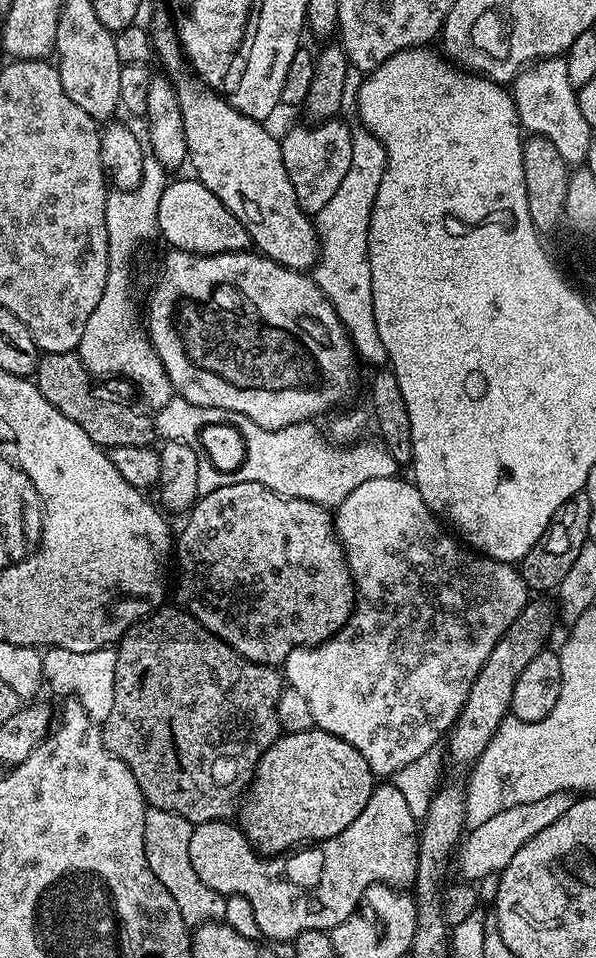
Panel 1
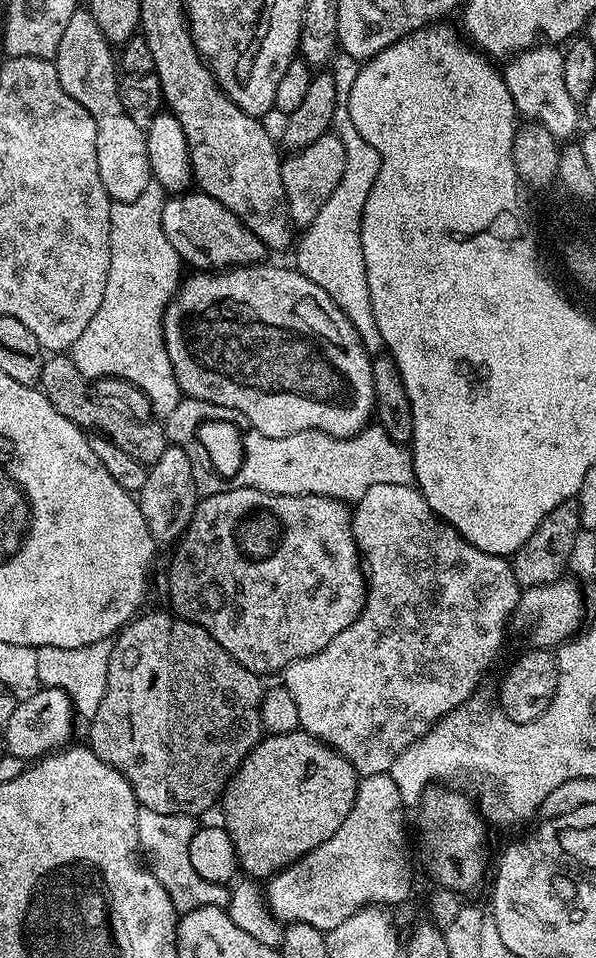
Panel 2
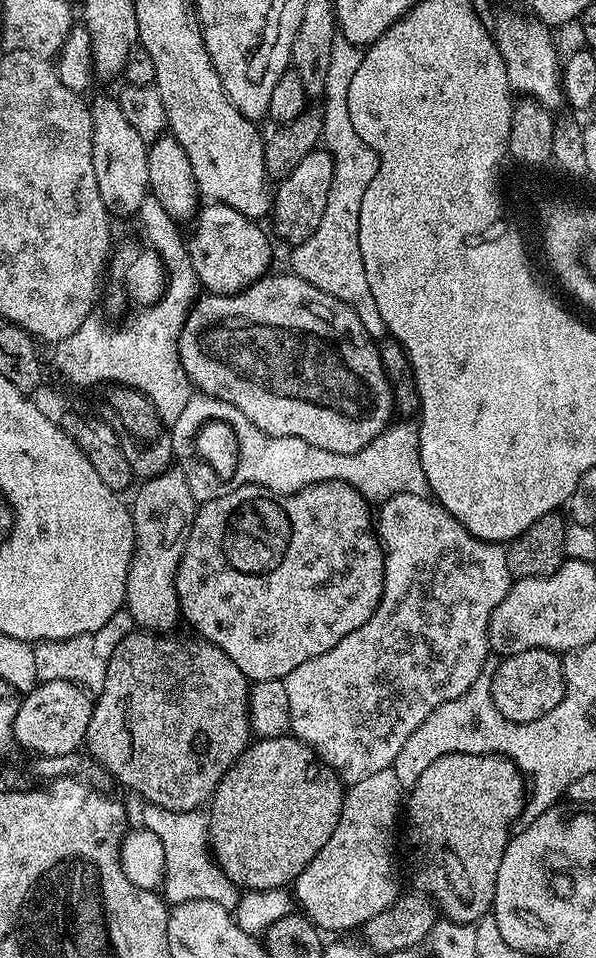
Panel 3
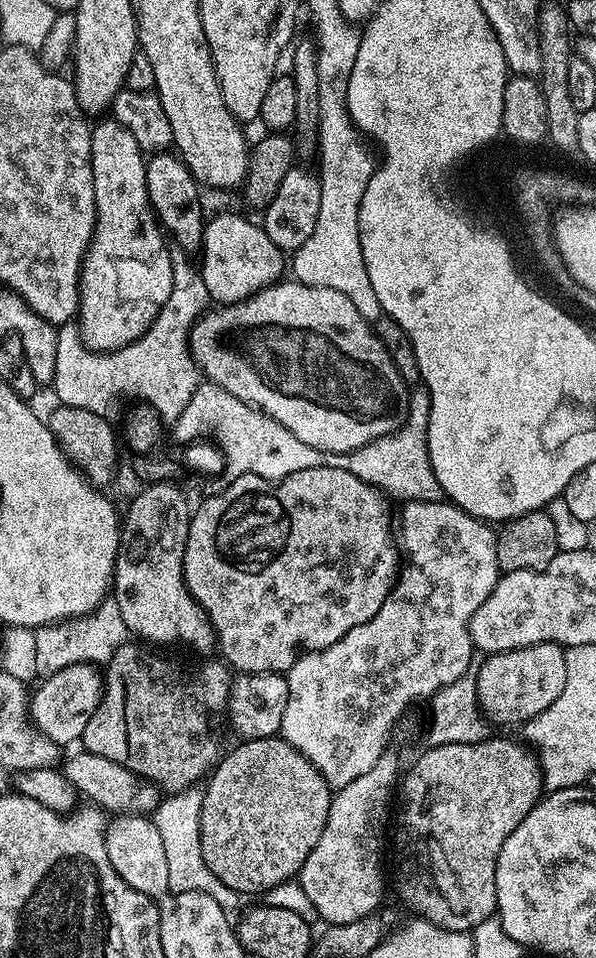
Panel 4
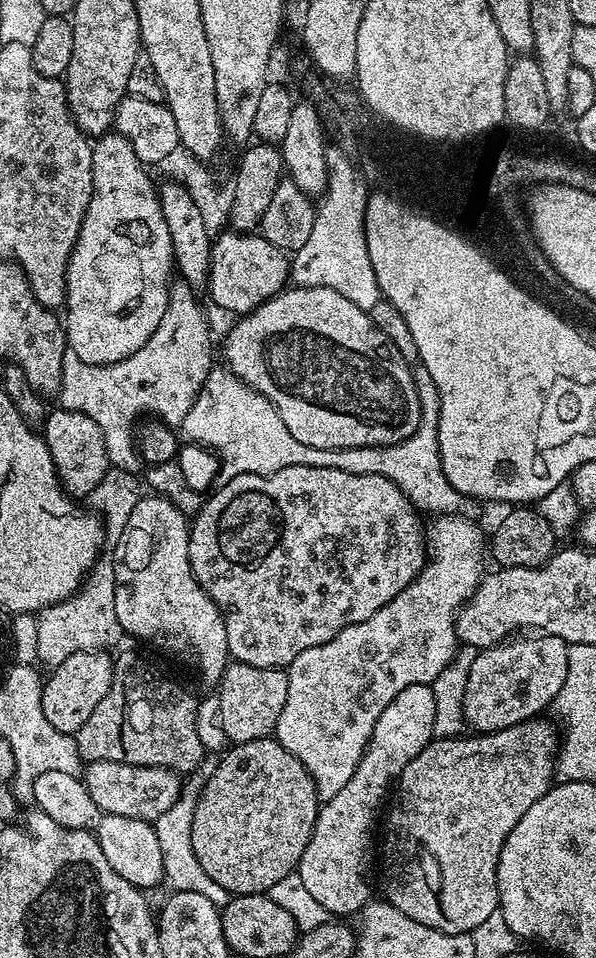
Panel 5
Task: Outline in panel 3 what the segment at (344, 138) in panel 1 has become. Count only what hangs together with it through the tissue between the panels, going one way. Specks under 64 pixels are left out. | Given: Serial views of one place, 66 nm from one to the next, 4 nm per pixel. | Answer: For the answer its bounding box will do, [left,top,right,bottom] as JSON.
[270,146,334,246]

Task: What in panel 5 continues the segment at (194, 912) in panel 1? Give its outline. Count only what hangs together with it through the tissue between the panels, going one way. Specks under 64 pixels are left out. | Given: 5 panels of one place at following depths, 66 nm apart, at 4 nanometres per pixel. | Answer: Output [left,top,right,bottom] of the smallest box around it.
[153,750,230,908]

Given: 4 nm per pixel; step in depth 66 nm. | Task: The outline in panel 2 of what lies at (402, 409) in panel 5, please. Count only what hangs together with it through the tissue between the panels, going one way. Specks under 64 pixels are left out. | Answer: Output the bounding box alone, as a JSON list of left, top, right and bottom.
[164,263,376,438]

